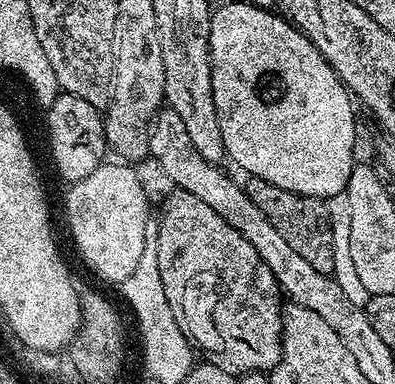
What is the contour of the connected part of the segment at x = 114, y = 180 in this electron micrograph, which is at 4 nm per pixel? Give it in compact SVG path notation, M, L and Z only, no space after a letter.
M104 161L96 169L92 169L92 173L88 173L88 177L84 177L80 181L69 184L68 190L70 192L66 195L66 223L70 226L70 235L74 238L74 247L78 250L80 258L86 262L86 267L95 275L98 279L103 279L106 283L114 283L114 285L120 285L127 277L132 273L132 269L136 269L136 265L140 261L140 257L144 253L144 249L148 245L148 231L146 235L146 226L151 226L152 215L150 219L150 203L146 200L146 191L142 188L142 179L133 171L133 166L127 165L122 161Z

